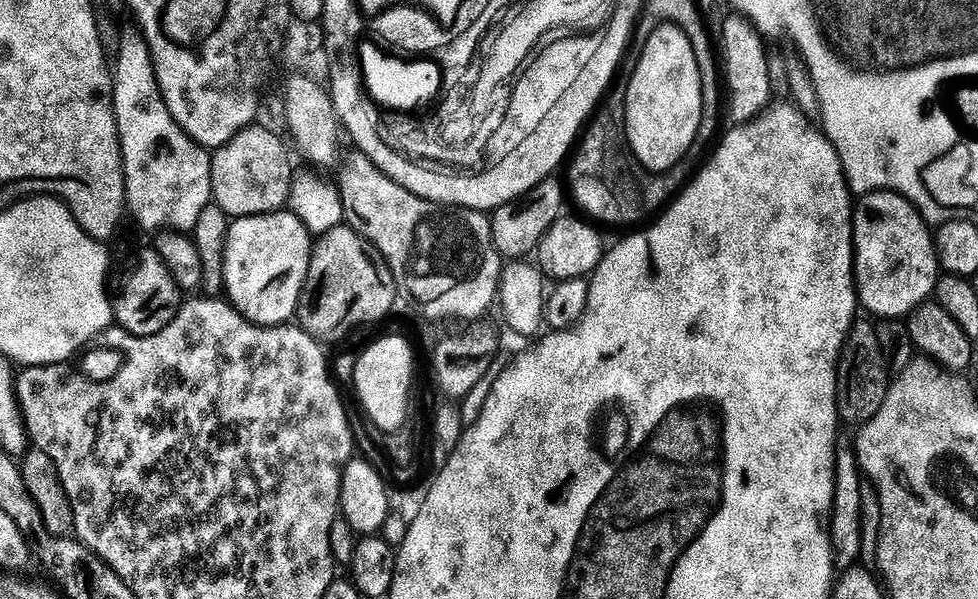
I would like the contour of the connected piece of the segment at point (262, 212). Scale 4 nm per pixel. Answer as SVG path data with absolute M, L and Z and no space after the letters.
M253 126L244 128L226 146L215 149L212 158L212 198L229 218L242 216L265 216L288 208L288 199L292 189L294 167L288 157L288 148L268 128Z

